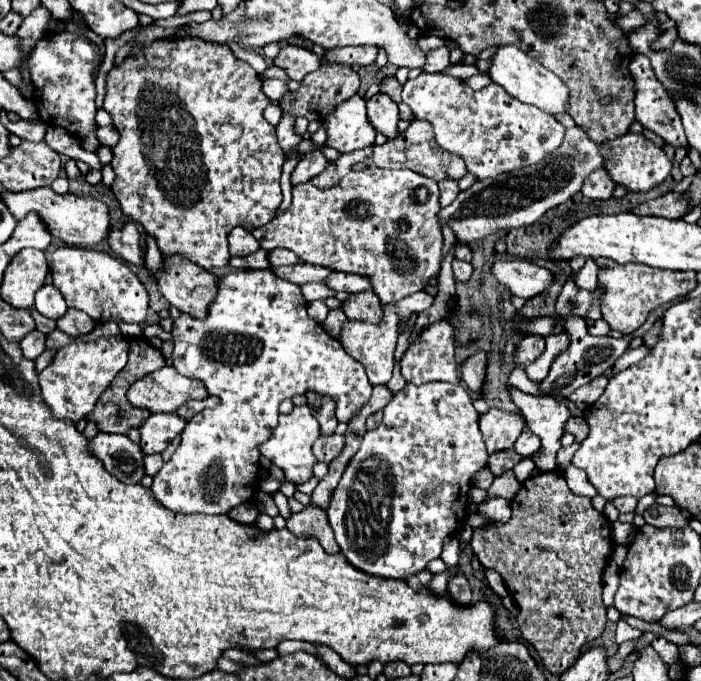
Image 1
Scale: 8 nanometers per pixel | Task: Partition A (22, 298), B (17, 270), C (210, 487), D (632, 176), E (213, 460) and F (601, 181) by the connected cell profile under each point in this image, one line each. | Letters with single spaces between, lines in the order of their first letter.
A B
C E
D
F

